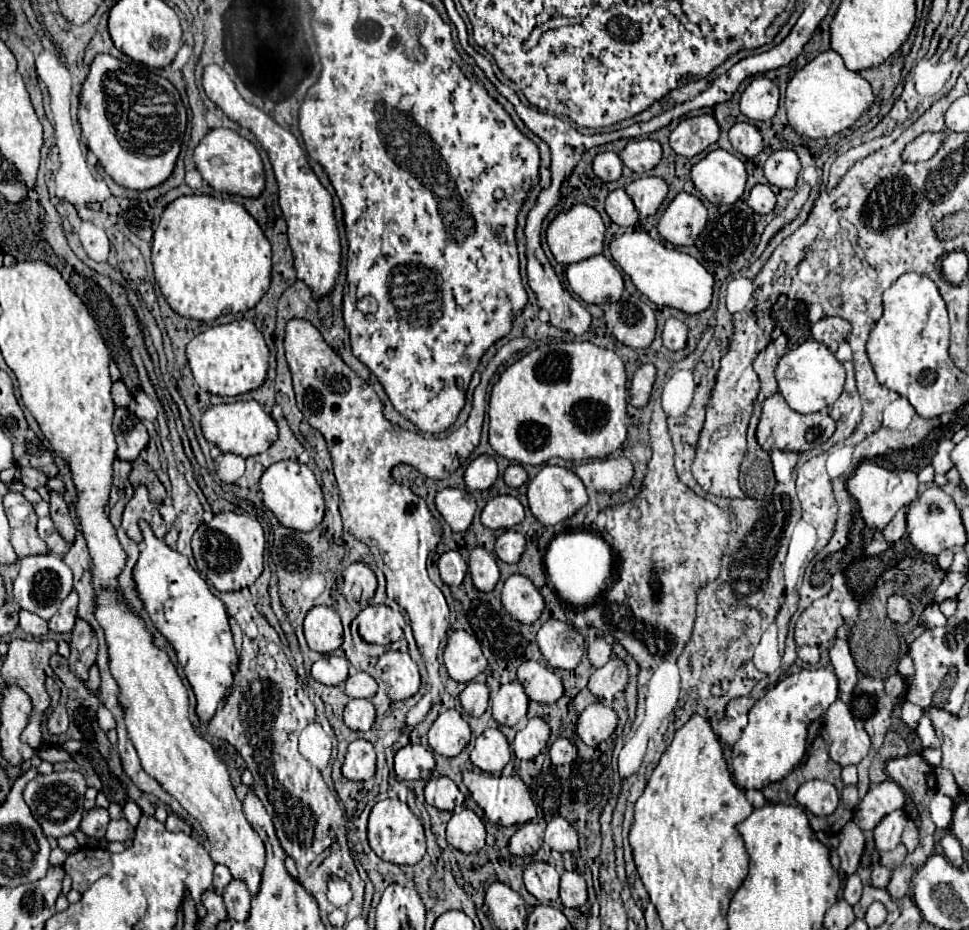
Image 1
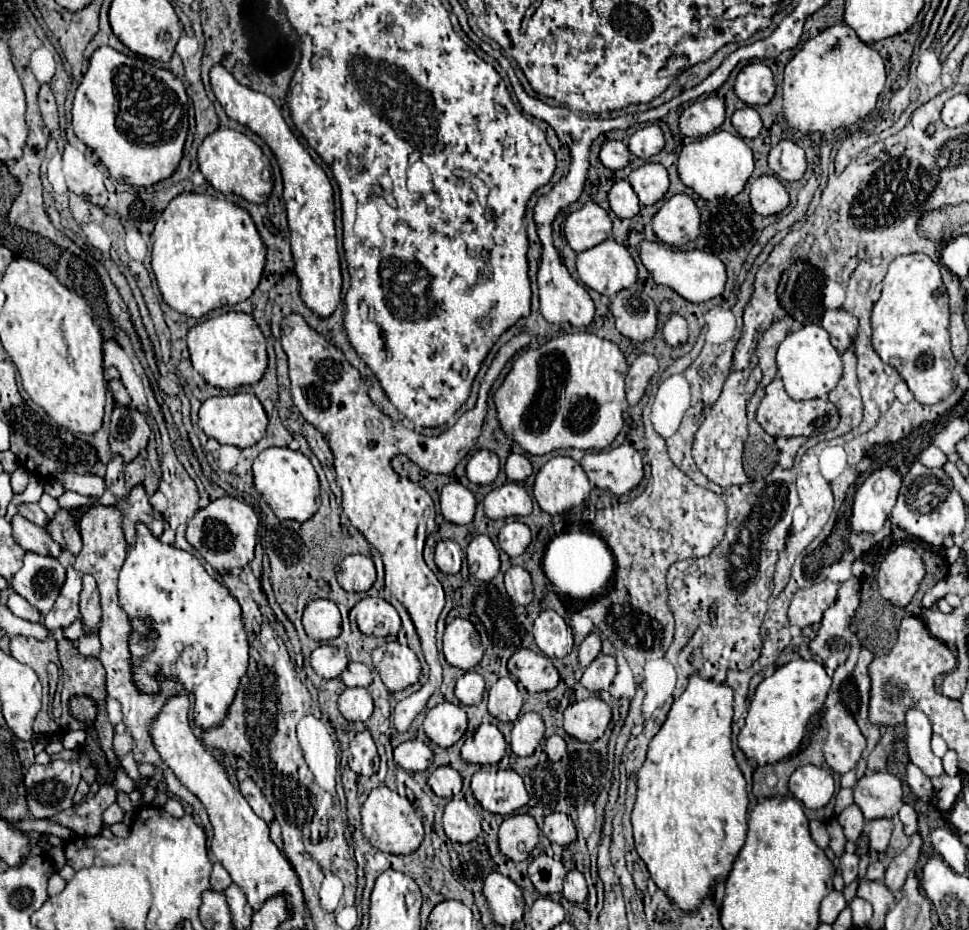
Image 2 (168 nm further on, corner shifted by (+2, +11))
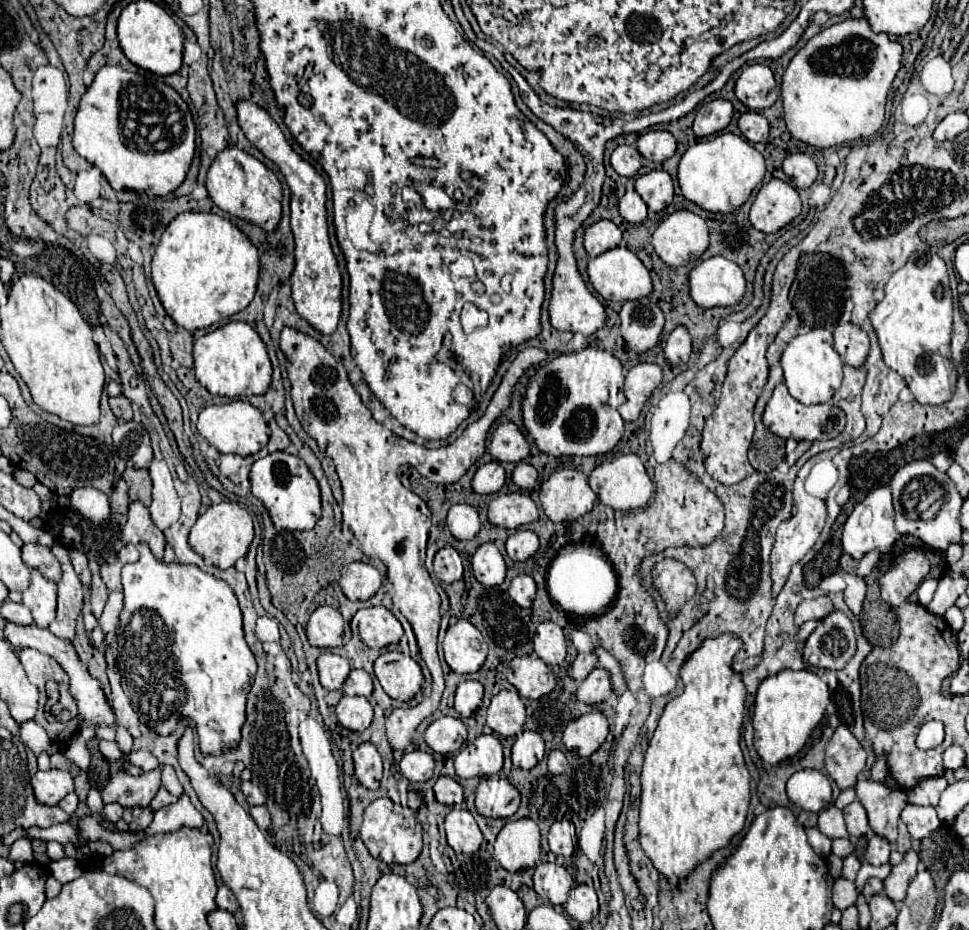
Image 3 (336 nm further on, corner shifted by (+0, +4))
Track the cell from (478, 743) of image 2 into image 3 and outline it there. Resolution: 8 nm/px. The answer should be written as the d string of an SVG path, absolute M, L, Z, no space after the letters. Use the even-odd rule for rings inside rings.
M481 735L455 757L459 777L489 777L503 767L503 747L495 735Z

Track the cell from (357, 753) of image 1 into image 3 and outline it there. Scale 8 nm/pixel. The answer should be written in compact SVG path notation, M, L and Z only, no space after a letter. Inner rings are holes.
M361 743L353 751L355 761L355 777L357 781L367 789L379 789L381 777L383 777L383 763L377 747L373 743Z

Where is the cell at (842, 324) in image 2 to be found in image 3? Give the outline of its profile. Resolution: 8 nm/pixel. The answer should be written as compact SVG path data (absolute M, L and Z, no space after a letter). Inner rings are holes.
M839 323L833 331L835 351L841 355L845 365L861 367L869 355L869 337L867 333L853 323Z

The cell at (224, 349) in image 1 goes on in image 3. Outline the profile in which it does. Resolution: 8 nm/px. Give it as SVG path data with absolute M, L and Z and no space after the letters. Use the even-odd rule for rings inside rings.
M231 321L199 337L193 347L193 357L195 357L197 381L211 395L221 395L221 397L263 395L271 385L271 361L265 343L257 335L257 331L243 321Z

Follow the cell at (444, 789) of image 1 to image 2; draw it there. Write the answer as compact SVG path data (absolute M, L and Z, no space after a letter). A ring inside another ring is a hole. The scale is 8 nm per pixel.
M441 766L429 774L429 786L437 796L453 798L453 794L461 792L461 776L457 770L449 766Z

